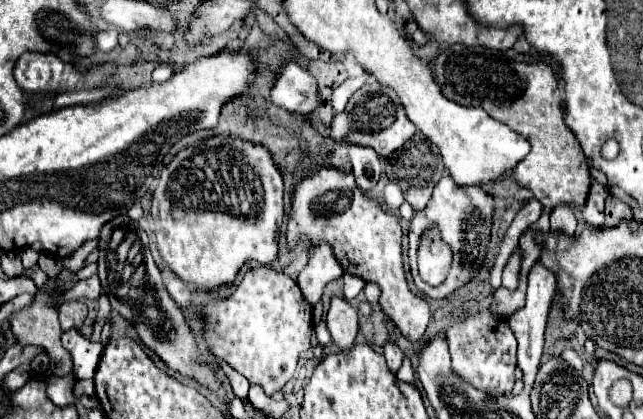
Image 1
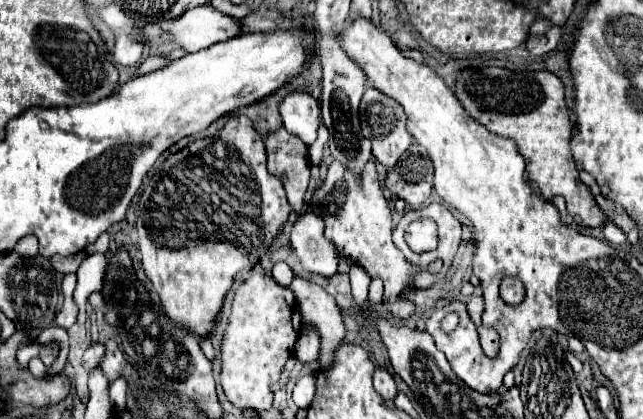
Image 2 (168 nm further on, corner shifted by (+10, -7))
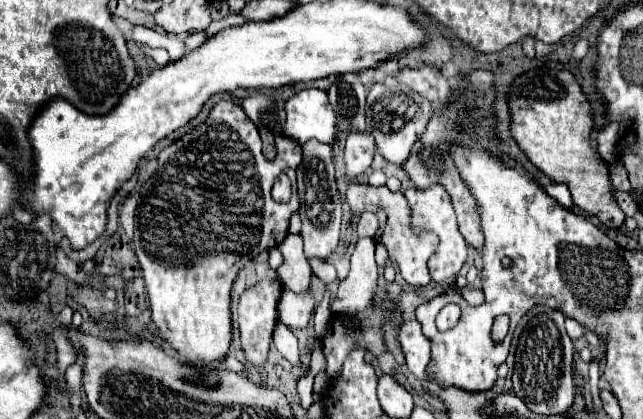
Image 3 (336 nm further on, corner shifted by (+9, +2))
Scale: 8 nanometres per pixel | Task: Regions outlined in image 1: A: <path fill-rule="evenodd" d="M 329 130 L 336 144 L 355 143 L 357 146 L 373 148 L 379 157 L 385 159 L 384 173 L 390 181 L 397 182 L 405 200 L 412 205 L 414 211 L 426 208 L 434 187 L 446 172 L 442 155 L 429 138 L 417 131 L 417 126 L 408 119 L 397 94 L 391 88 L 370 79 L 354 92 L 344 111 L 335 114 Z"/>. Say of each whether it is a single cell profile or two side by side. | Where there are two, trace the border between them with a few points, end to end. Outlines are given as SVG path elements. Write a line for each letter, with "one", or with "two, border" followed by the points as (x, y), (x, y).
A: two, border (417, 131), (400, 148), (384, 158)

